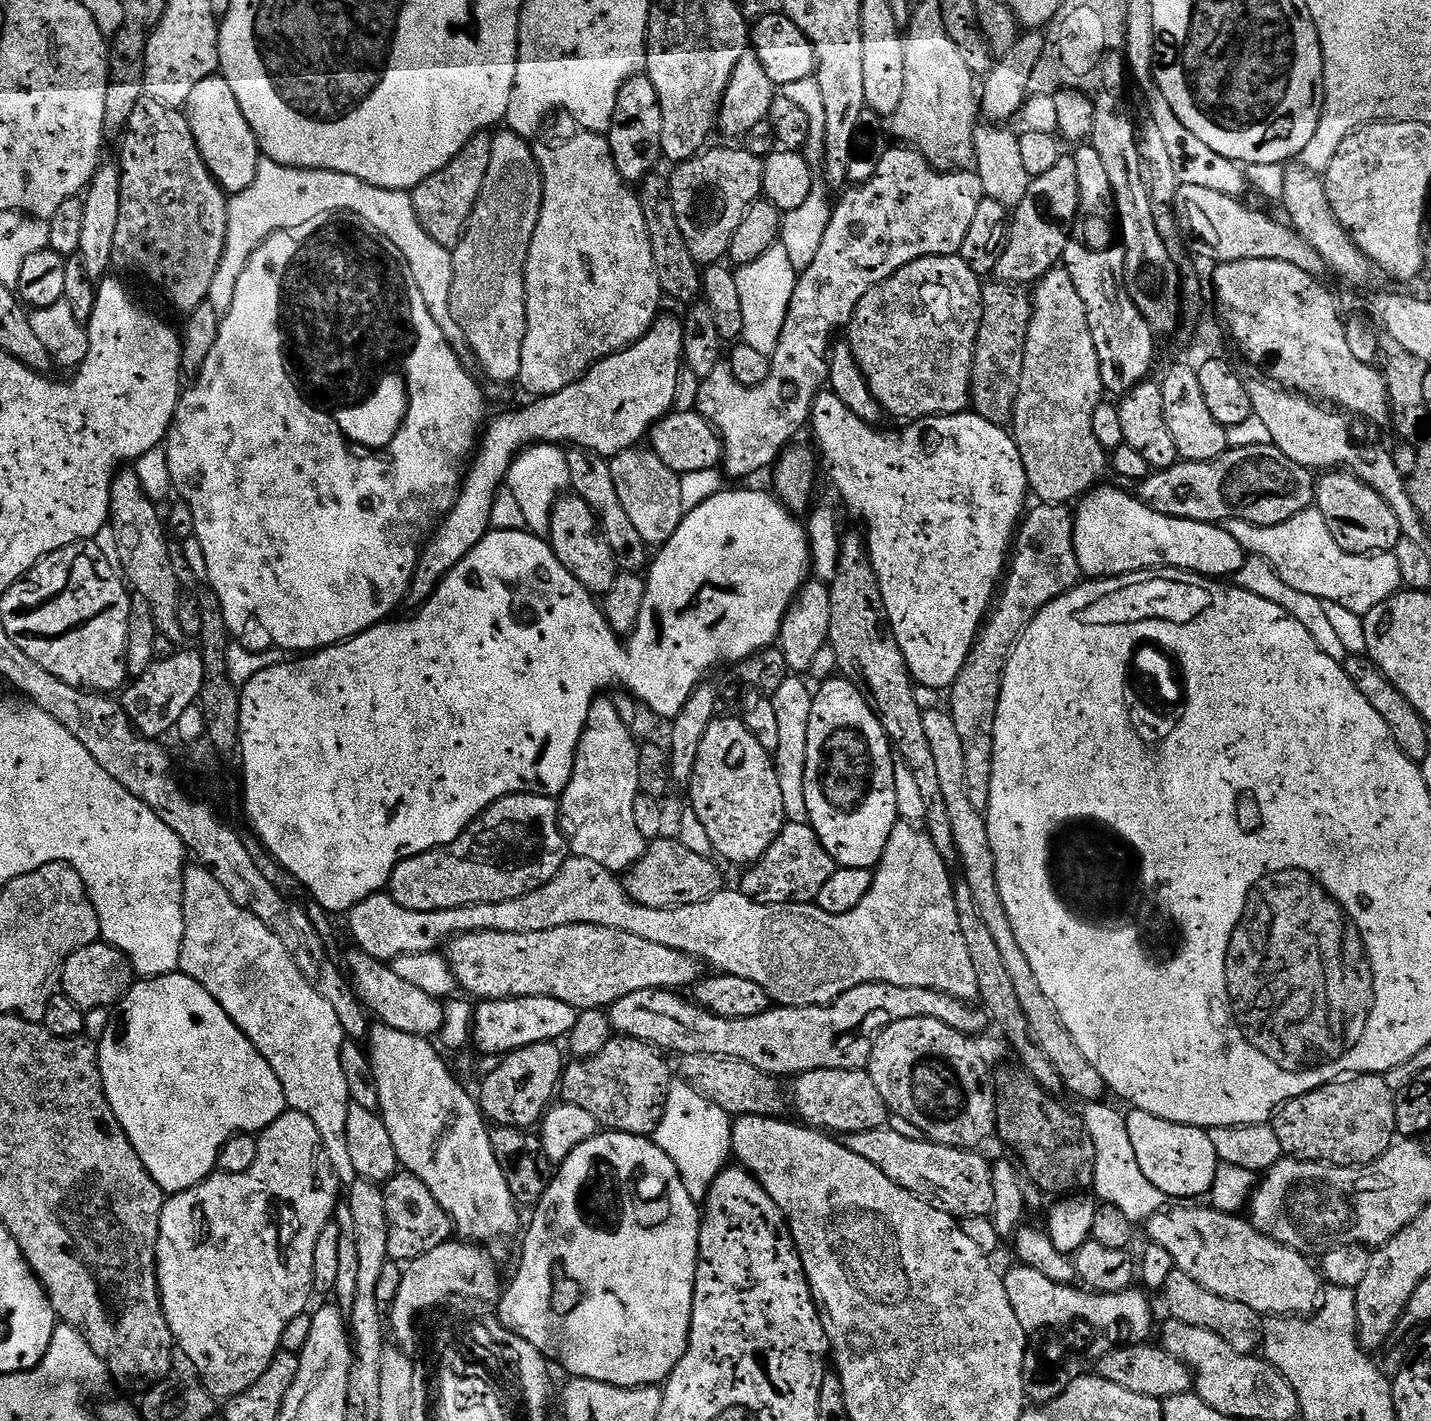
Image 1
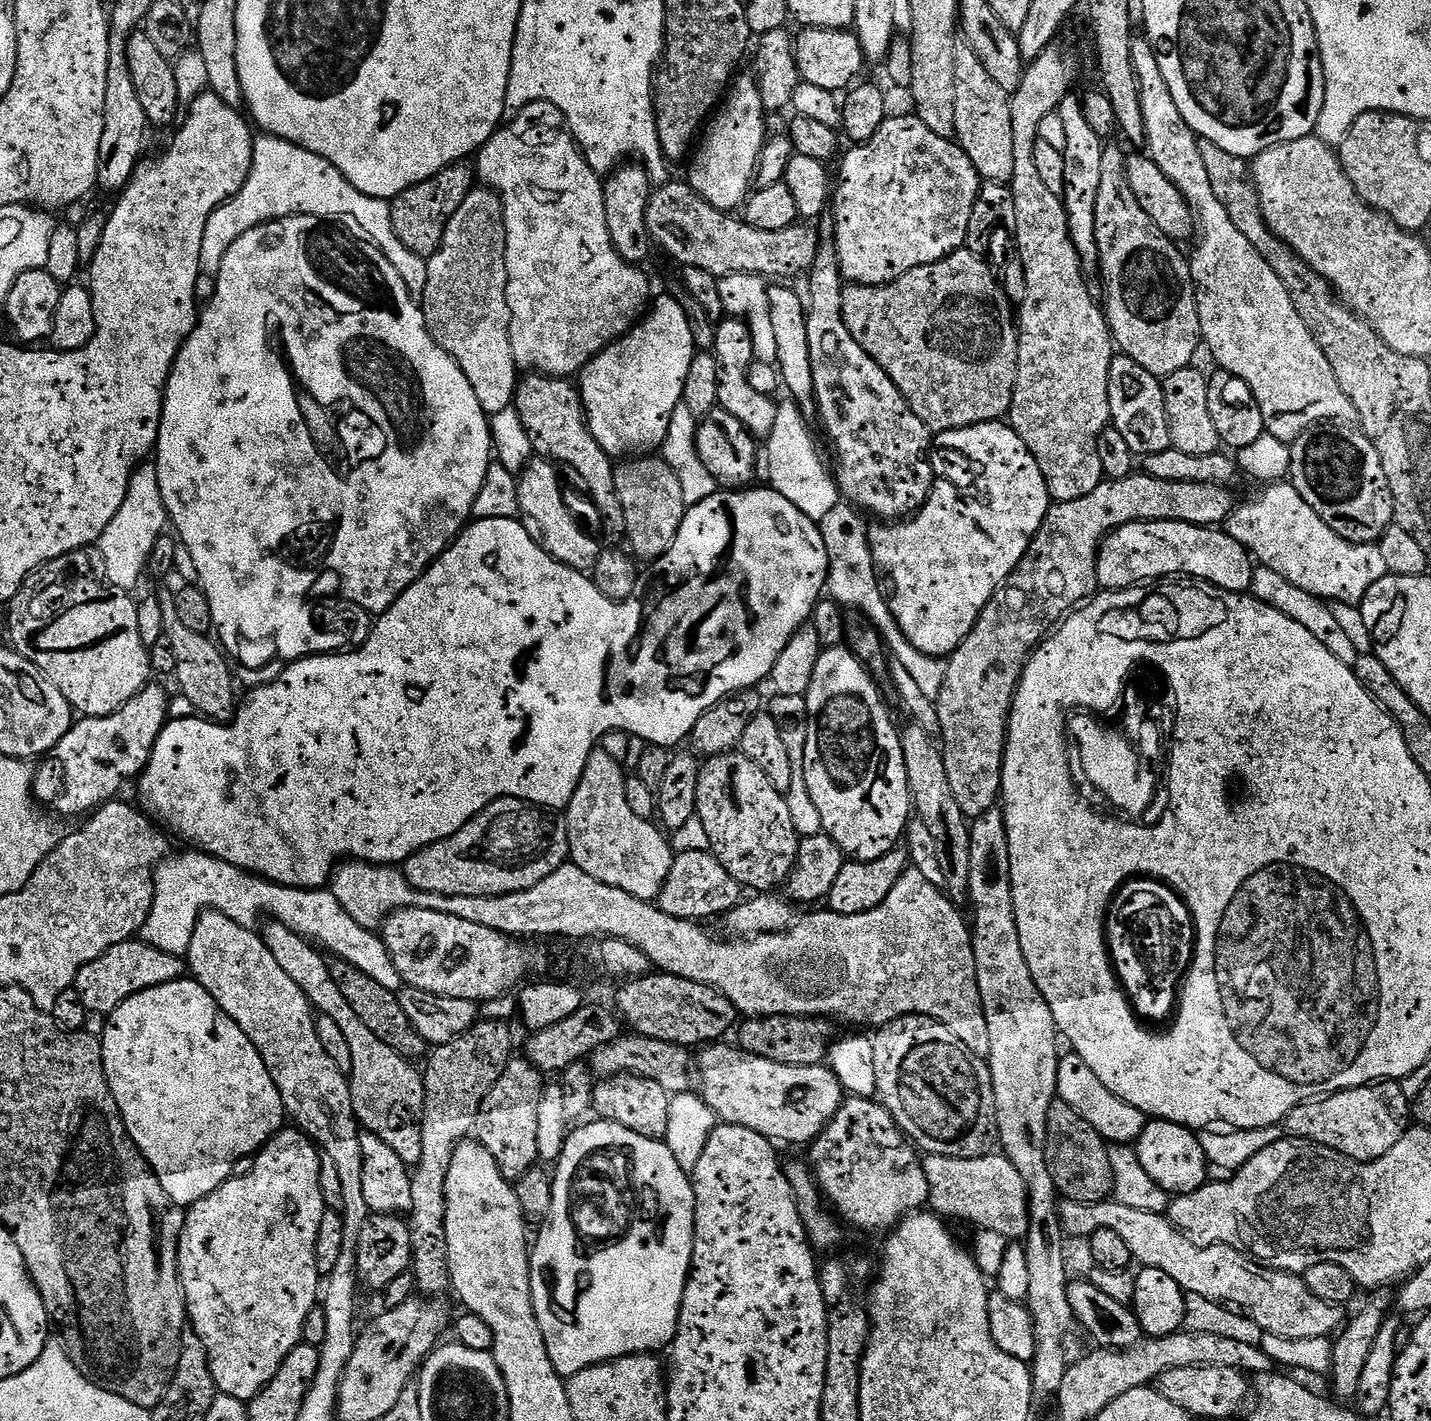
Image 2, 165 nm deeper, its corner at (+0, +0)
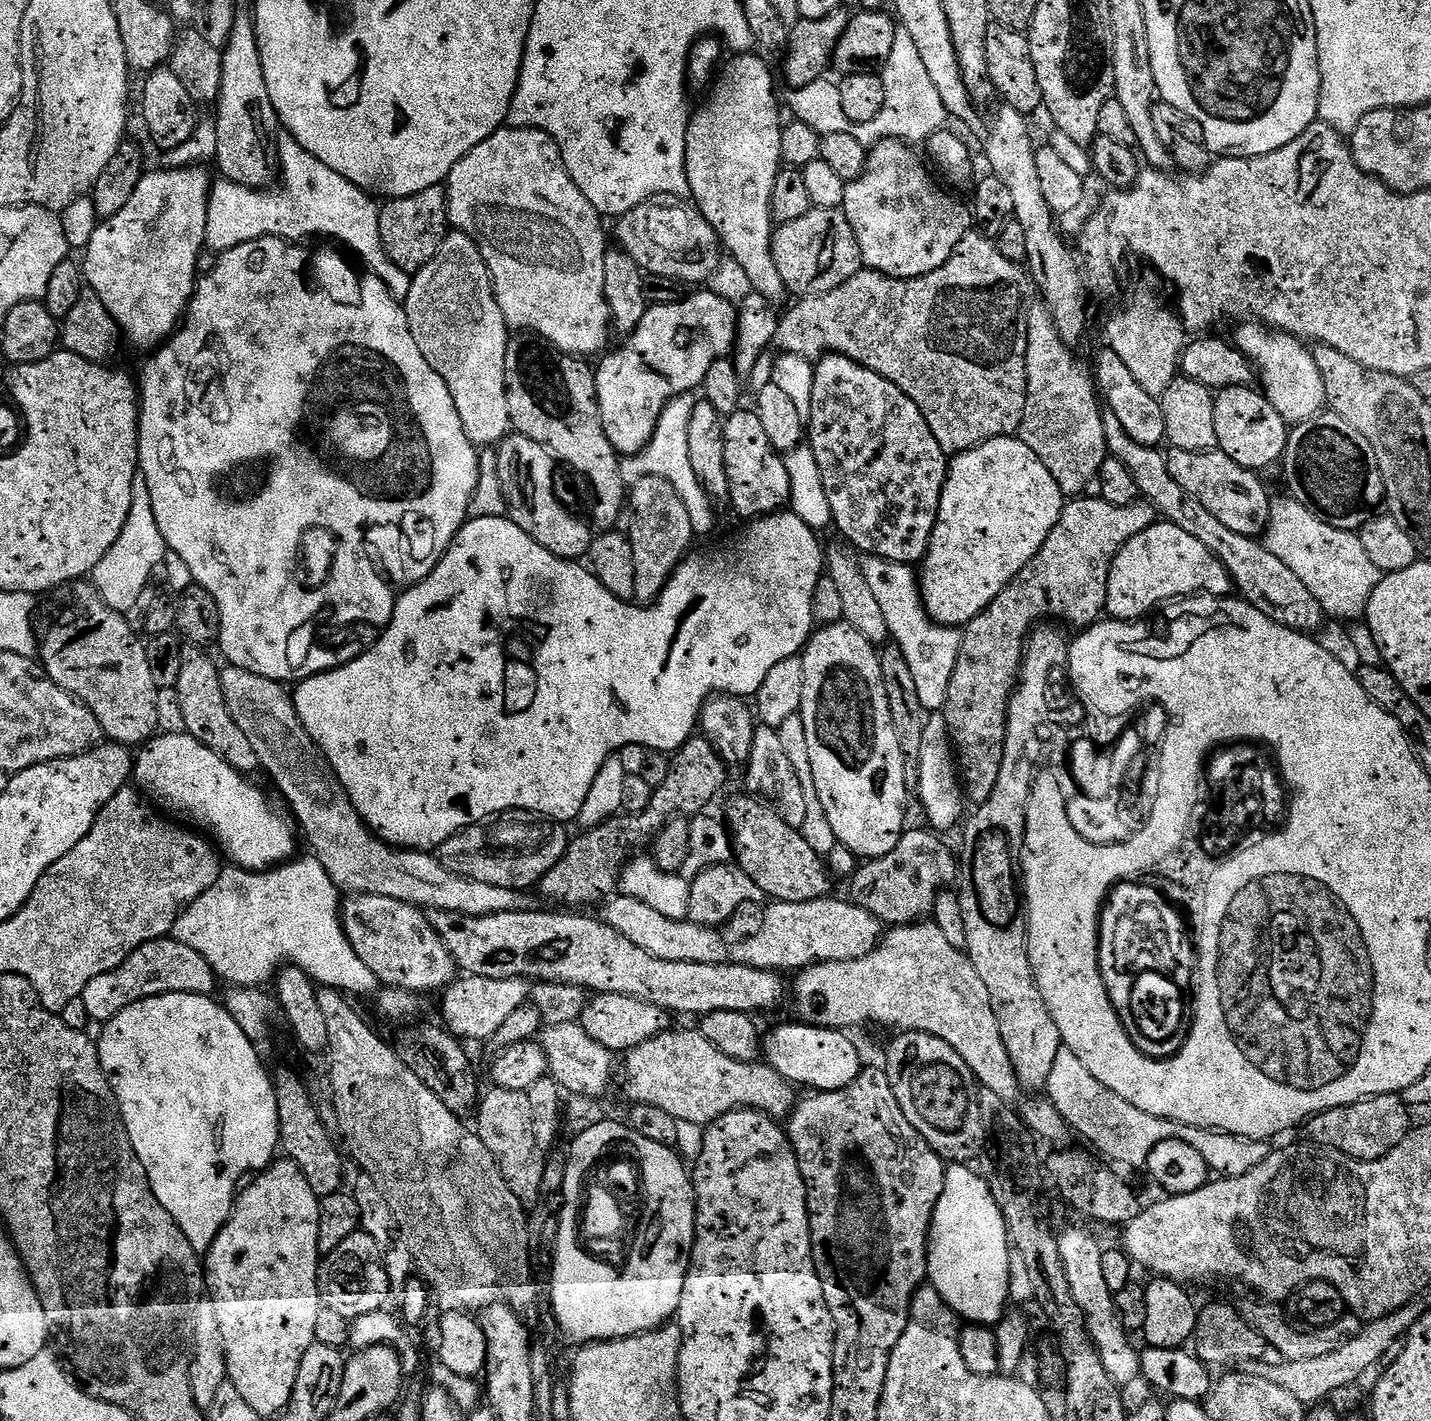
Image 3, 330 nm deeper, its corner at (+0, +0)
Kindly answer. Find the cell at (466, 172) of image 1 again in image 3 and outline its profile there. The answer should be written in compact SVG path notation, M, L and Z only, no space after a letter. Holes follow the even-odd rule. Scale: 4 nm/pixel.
M439 184L426 190L418 190L409 196L393 196L385 199L380 209L380 244L388 251L391 263L409 274L419 272L442 246L450 231L448 219L448 194Z

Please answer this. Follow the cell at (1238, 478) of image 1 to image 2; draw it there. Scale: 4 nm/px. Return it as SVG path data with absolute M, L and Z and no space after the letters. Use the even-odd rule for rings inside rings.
M1133 474L1121 480L1101 480L1086 498L1074 498L1070 502L1056 502L1049 507L1046 518L1034 534L1022 562L1006 578L999 590L986 602L974 630L947 657L945 663L945 681L941 694L934 701L936 713L940 719L939 737L946 762L946 778L950 778L950 790L957 800L962 814L969 821L976 820L1000 800L1000 783L1004 751L1008 741L1008 715L1012 713L1012 703L1016 685L1020 683L1029 658L1036 647L1044 641L1069 612L1081 607L1098 592L1098 554L1100 544L1116 528L1133 524L1135 520L1169 520L1183 524L1201 526L1220 526L1232 513L1234 501L1227 487L1206 482L1166 482L1162 478Z

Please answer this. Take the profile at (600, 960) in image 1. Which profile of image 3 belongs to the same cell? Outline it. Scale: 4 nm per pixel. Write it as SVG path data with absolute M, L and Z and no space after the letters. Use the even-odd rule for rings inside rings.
M361 892L349 895L343 901L340 920L344 923L344 933L350 946L354 946L358 958L362 958L362 962L366 962L366 966L370 966L370 970L374 970L376 979L381 985L405 988L408 992L423 994L434 988L443 990L457 979L456 959L446 946L446 942L438 934L438 930L432 925L429 913L425 909L414 904L407 904L405 900L398 898Z

